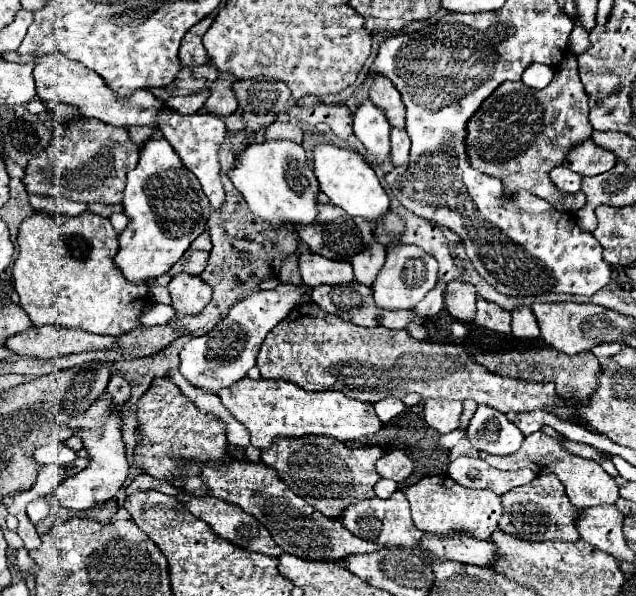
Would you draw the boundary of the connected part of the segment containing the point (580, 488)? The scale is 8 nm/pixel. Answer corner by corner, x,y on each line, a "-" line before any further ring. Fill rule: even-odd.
534,432
526,436
520,449
512,455
500,457
480,451
479,457
486,463
490,463
490,466
502,471
515,471
527,467
534,469
538,475
540,473
558,475
566,487
566,495
580,509
596,507
596,505
604,505
604,503
616,503
616,499
618,499
618,483
614,483
614,477
610,477
598,461
572,455
570,451
564,449
564,445
560,443
559,439
547,436
543,432

